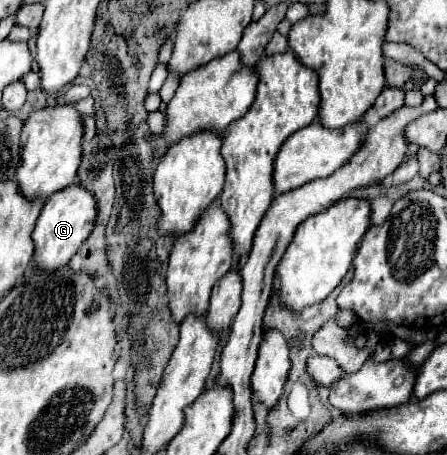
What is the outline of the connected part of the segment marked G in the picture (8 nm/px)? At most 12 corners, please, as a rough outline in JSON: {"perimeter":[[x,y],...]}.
{"perimeter":[[81,185],[51,195],[33,265],[55,271],[89,237],[97,201]]}

